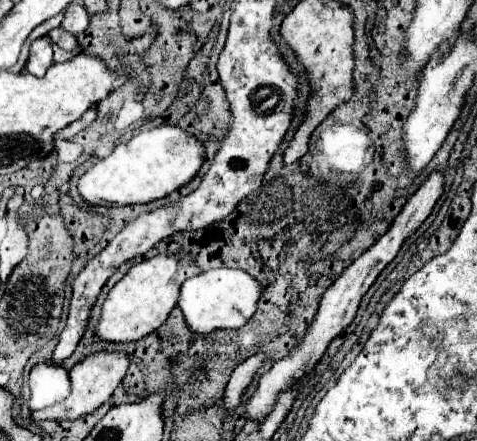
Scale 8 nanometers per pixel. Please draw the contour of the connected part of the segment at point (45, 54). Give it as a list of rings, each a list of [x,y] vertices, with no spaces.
[[[49,37],[35,39],[31,43],[31,53],[29,53],[29,59],[27,59],[27,65],[25,65],[27,71],[33,73],[35,77],[43,77],[51,63],[53,63],[53,49],[51,49]]]

